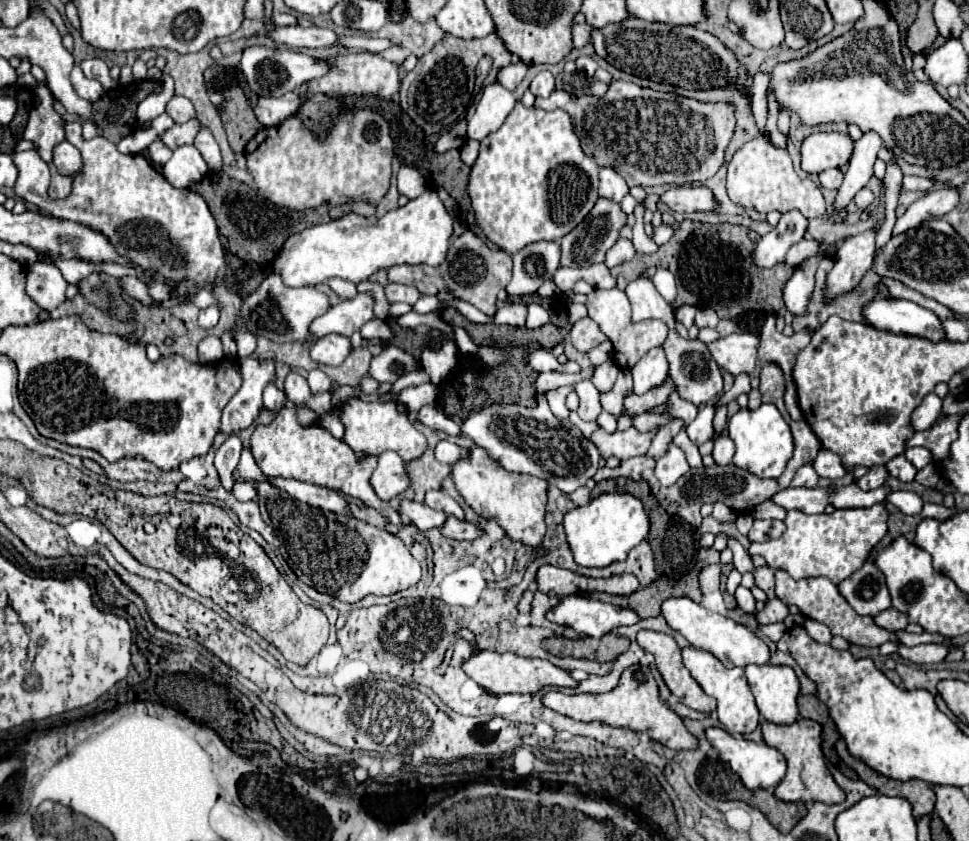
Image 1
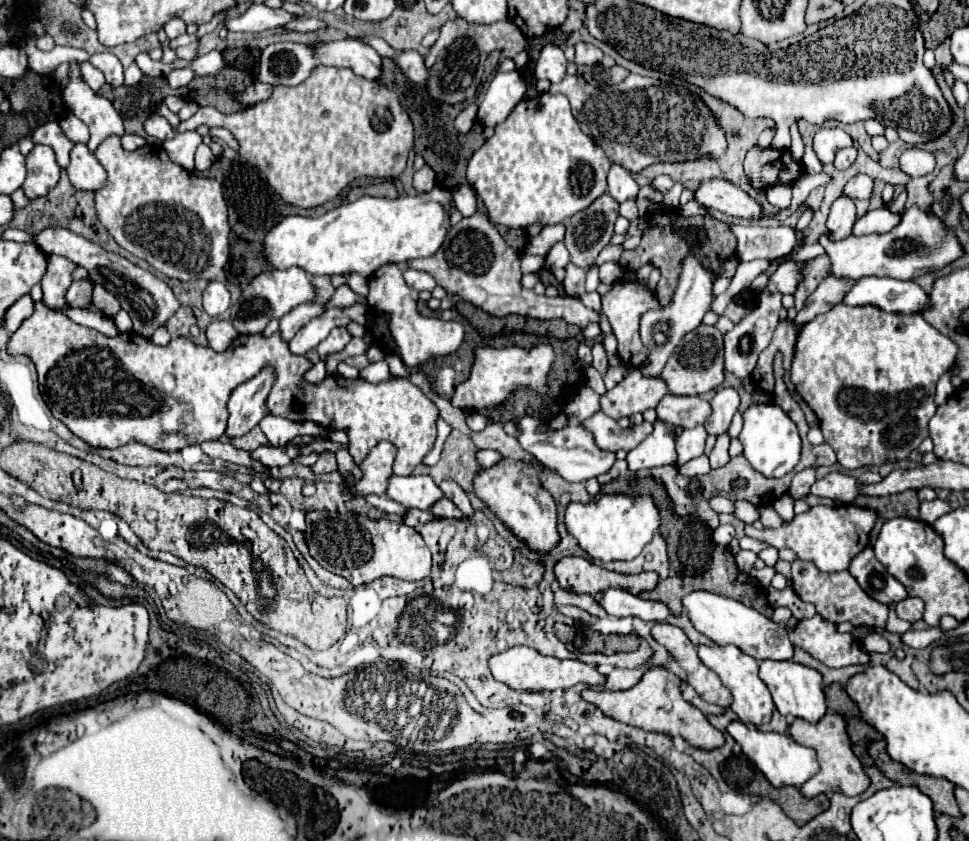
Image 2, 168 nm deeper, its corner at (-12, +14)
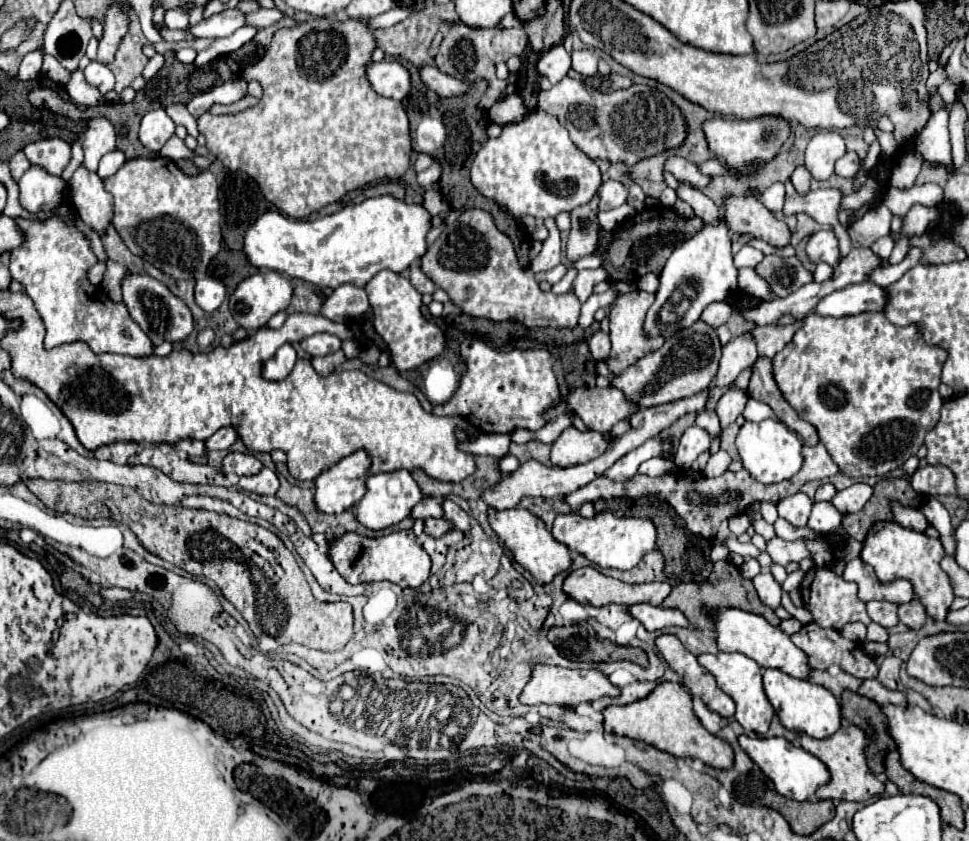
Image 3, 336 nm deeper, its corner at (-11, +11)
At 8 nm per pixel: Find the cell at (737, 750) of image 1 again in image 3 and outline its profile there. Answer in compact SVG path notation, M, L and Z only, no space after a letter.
M742 735L740 747L764 771L764 775L768 775L774 781L776 791L780 795L788 797L788 799L794 799L794 801L800 801L800 803L808 801L808 799L814 797L818 787L822 787L830 781L830 771L818 757L804 751L802 747L794 747L784 737L766 739L766 737L746 737L746 735Z

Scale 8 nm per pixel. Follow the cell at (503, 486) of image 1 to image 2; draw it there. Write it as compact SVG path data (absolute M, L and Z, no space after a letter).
M501 458L491 468L481 468L475 478L475 494L489 506L491 512L517 536L521 538L531 550L539 554L547 554L551 548L559 544L557 532L557 506L553 496L541 484L541 470L543 466L537 462L523 462Z

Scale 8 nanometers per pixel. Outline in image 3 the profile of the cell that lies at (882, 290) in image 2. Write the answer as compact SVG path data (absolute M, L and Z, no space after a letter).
M860 283L852 287L844 287L820 299L814 313L822 317L846 317L858 315L864 311L882 311L886 303L884 289L874 283Z

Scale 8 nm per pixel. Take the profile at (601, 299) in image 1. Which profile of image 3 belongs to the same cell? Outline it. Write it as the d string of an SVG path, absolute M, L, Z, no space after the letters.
M630 291L630 293L624 293L620 295L614 305L612 305L612 311L610 311L610 339L612 339L612 349L608 353L608 357L604 359L604 363L608 365L608 369L612 373L616 371L624 371L624 367L630 367L632 363L636 363L636 359L644 357L648 351L654 351L654 349L660 349L664 339L662 337L646 337L642 327L644 327L644 319L646 319L646 313L650 309L650 305L654 303L654 295L652 293L646 293L646 291Z

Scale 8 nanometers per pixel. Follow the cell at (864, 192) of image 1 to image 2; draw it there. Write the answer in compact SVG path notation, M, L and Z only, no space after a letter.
M857 174L853 176L847 186L843 188L843 194L851 198L871 198L873 194L873 178L867 174Z

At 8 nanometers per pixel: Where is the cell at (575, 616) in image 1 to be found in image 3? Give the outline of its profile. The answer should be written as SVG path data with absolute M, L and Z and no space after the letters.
M640 603L628 607L628 611L646 627L646 631L660 631L664 627L692 627L690 621L684 617L684 613L678 609L664 609L664 607L652 607L648 603Z

